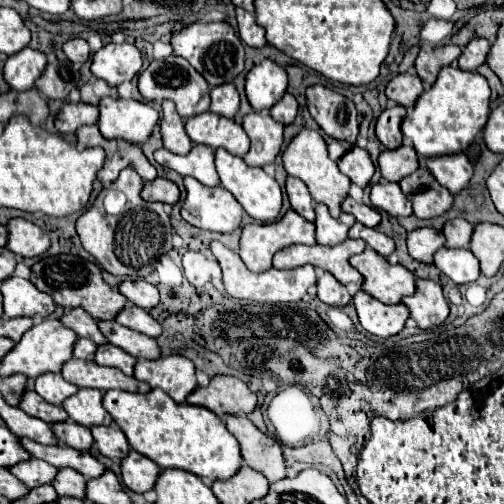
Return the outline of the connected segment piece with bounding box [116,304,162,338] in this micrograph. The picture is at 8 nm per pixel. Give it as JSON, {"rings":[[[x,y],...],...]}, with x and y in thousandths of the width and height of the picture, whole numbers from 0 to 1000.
{"rings":[[[250,603],[250,611],[238,615],[238,627],[230,627],[230,639],[238,639],[242,647],[282,659],[290,667],[317,667],[321,663],[321,647],[282,611],[270,611],[266,603]]]}

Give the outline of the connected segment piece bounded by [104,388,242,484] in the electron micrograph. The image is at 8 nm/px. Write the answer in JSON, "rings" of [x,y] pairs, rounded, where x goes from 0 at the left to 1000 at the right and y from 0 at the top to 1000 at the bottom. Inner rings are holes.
{"rings":[[[302,770],[290,782],[246,774],[206,778],[206,810],[250,861],[258,885],[306,913],[317,929],[361,929],[397,944],[409,960],[433,948],[456,948],[480,921],[468,869],[448,853],[444,837],[413,810],[349,802],[333,782]]]}

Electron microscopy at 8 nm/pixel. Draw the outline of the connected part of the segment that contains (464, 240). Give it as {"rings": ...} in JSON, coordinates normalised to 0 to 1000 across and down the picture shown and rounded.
{"rings":[[[913,433],[885,440],[881,456],[877,456],[877,464],[885,468],[889,492],[929,492],[929,484],[937,476],[937,460],[940,460],[940,448]]]}

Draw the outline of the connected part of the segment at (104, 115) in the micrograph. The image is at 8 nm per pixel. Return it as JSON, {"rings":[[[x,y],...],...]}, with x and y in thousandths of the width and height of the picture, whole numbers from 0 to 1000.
{"rings":[[[206,194],[198,198],[194,254],[214,278],[254,278],[282,290],[302,270],[313,234],[313,218],[298,206],[262,194]]]}

